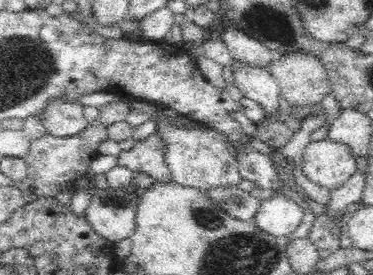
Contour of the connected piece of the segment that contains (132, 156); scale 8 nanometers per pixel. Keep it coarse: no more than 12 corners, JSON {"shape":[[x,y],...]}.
{"shape":[[157,131],[118,155],[118,165],[172,182],[166,146]]}

